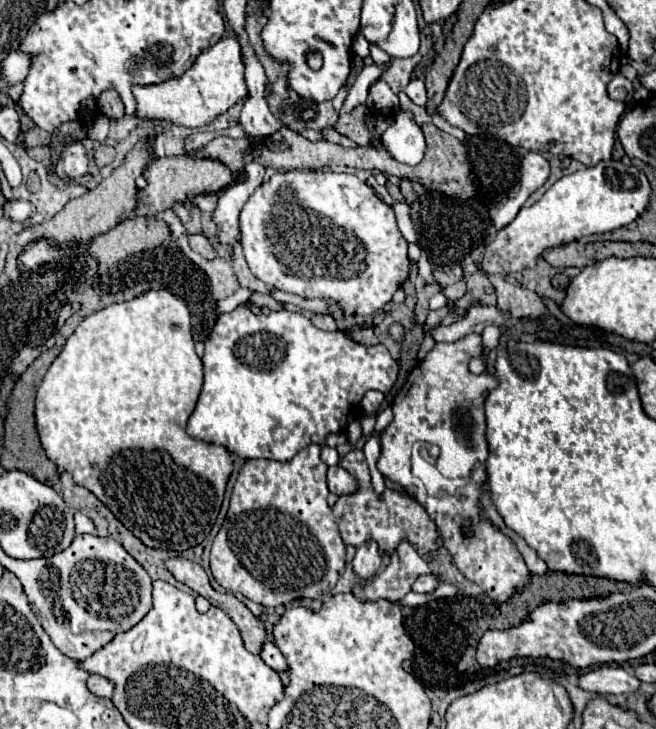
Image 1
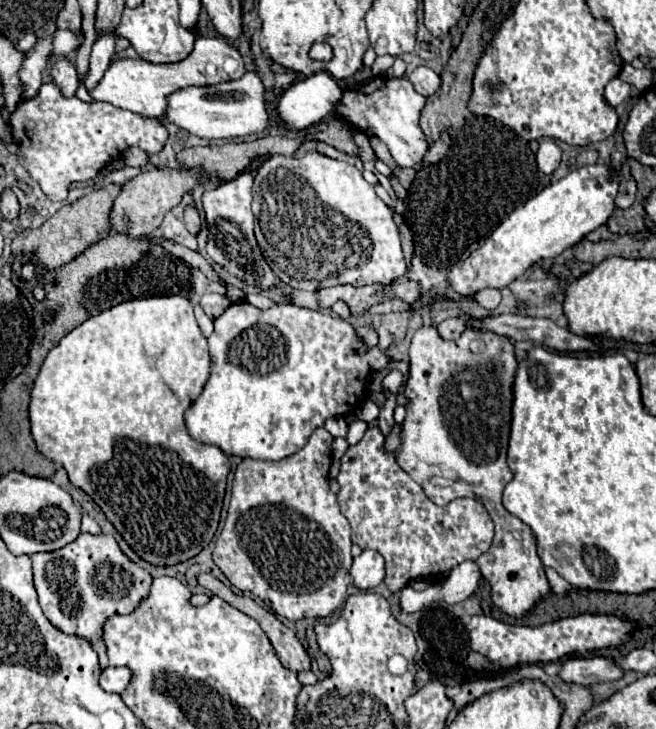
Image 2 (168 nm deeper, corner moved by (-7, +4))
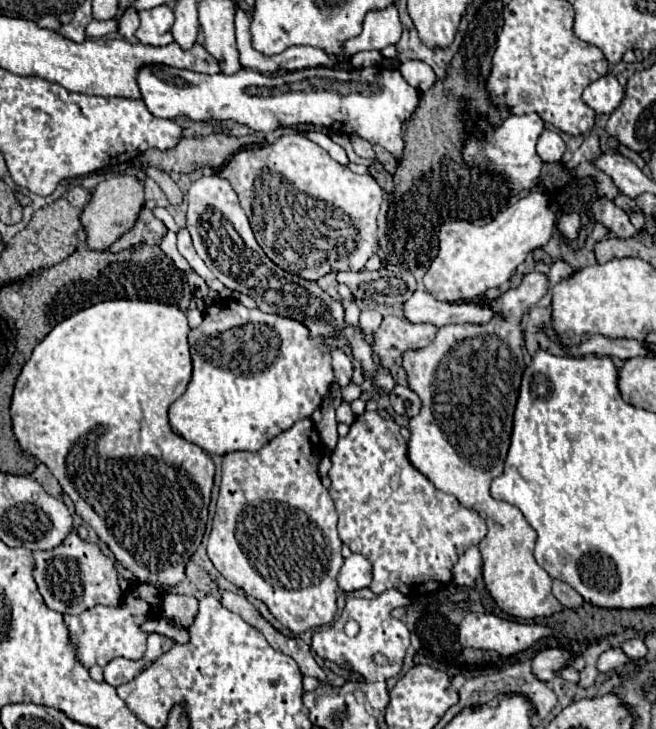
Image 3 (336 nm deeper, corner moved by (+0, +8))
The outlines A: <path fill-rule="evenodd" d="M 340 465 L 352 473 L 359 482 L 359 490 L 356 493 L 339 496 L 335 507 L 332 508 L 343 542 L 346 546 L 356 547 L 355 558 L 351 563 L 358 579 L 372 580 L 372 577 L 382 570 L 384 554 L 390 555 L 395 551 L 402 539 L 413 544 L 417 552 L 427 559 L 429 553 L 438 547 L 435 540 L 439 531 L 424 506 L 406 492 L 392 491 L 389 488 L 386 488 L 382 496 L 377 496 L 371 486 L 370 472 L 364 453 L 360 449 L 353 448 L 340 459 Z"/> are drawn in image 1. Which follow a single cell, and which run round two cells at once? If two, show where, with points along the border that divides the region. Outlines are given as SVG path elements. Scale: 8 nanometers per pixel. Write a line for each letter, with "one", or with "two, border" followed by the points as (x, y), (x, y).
A: two, border (356, 547), (365, 540), (372, 538), (383, 554)

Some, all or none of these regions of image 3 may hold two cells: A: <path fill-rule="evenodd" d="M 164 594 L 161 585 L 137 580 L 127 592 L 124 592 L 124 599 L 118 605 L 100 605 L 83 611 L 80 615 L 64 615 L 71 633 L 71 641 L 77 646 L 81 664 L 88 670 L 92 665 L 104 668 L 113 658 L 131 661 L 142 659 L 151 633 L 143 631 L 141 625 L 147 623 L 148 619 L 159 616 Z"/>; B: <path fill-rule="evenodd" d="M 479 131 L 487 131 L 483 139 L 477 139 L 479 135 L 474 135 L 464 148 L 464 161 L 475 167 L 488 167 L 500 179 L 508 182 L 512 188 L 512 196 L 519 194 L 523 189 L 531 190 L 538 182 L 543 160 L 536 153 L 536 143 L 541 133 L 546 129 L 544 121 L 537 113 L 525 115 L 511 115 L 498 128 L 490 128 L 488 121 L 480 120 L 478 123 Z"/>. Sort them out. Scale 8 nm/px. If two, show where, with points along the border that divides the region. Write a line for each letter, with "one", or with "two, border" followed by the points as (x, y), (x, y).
A: one
B: one

